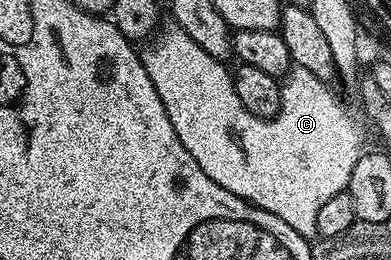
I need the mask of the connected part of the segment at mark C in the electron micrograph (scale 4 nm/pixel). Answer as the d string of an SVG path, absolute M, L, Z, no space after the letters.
M174 25L165 27L150 40L151 48L147 52L144 50L141 58L145 73L149 73L149 81L153 81L157 89L161 105L165 105L165 113L169 113L169 121L173 121L177 137L181 137L181 145L193 153L193 161L197 161L197 165L201 165L205 174L213 177L221 189L229 189L229 193L254 207L273 213L273 217L281 217L285 225L293 225L297 233L309 241L314 240L321 205L347 189L353 165L357 165L360 155L364 154L363 135L359 132L360 120L351 116L350 109L327 88L330 86L324 80L309 73L309 69L297 66L292 66L282 80L279 112L271 119L253 117L253 113L249 113L249 109L245 109L237 98L229 67L227 71L228 64L222 59L209 57L209 53L205 53L197 41L190 39L185 29Z

